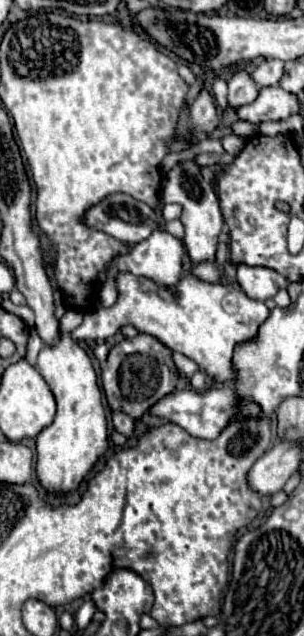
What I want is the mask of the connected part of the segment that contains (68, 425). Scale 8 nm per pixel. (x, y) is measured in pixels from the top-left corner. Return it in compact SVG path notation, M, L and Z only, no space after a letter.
M70 307L60 319L60 335L56 345L44 347L38 355L38 371L46 379L56 397L56 417L36 437L36 473L40 483L52 493L68 493L80 485L88 471L96 465L98 457L108 449L106 411L102 393L98 389L96 371L88 353L72 337L72 329L82 323L82 311Z

